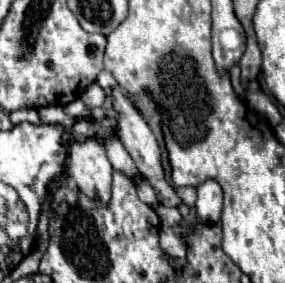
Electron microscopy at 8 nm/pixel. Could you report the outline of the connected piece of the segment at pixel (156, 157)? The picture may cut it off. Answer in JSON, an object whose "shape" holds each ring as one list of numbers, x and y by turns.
{"shape":[[114,87,110,97,112,97,112,109,114,109,116,117,118,117,118,137,124,143,126,151,130,153,130,157,134,159,140,175,156,189,156,195,158,195,158,199,160,199,162,205,166,205,166,207,180,207,182,205,182,199,176,195,174,187,168,185,166,179,164,179,164,169,162,169,162,163,160,163,160,147,158,147,158,143,156,143,150,127,140,117,140,113,136,111,136,107,128,99,128,95,124,91,120,91,120,87]]}

